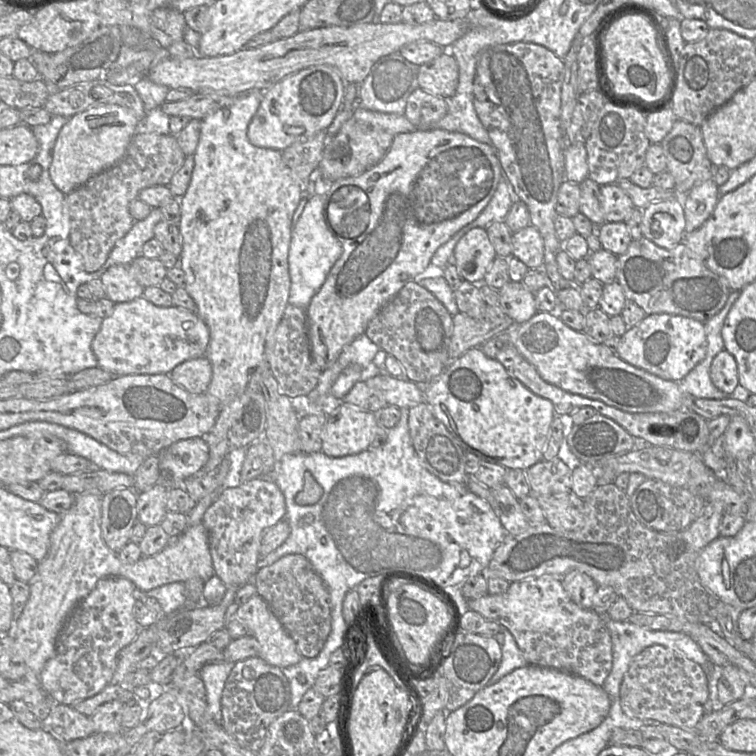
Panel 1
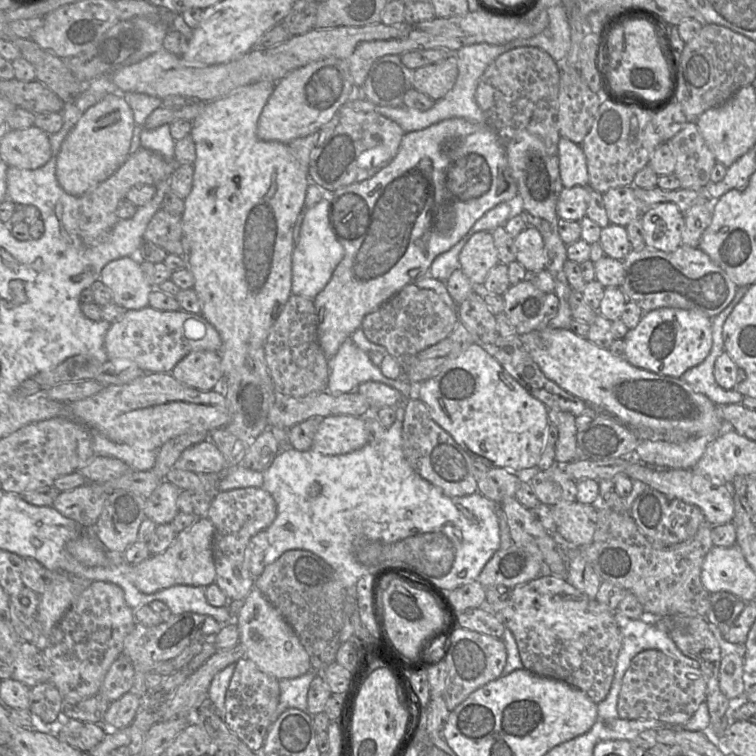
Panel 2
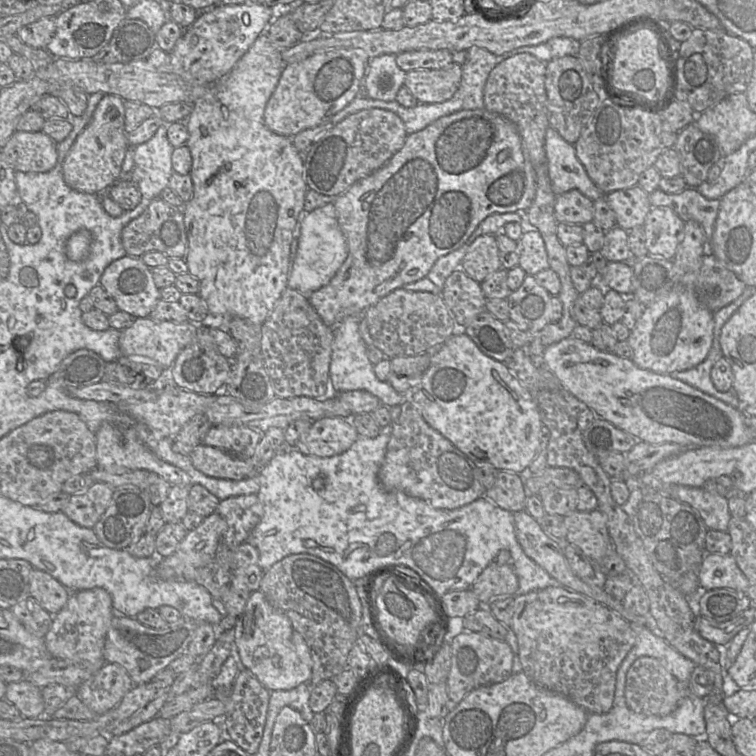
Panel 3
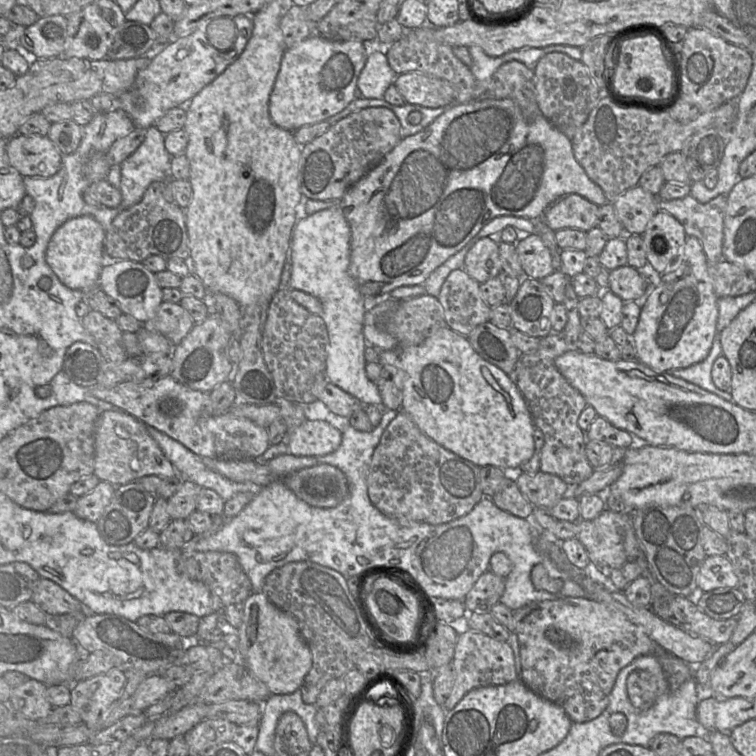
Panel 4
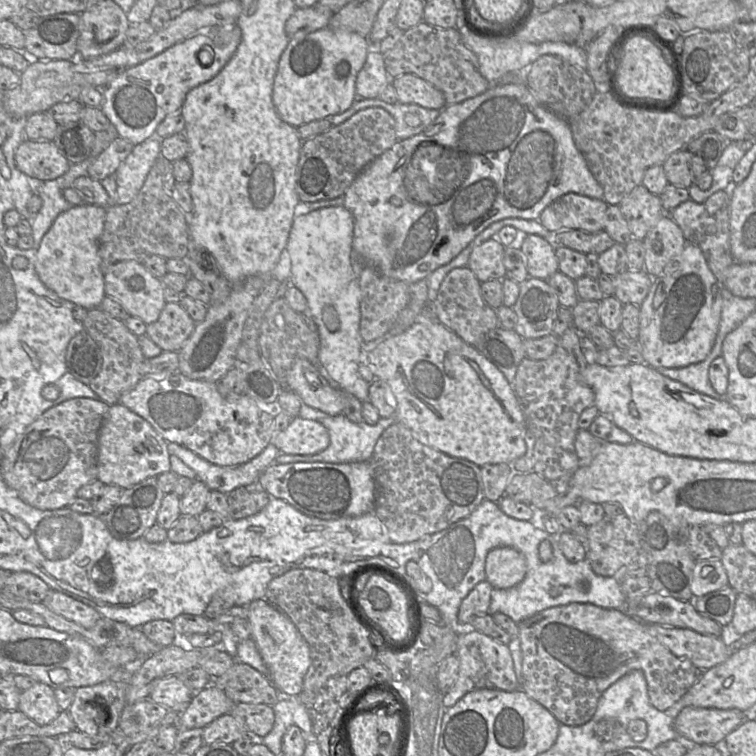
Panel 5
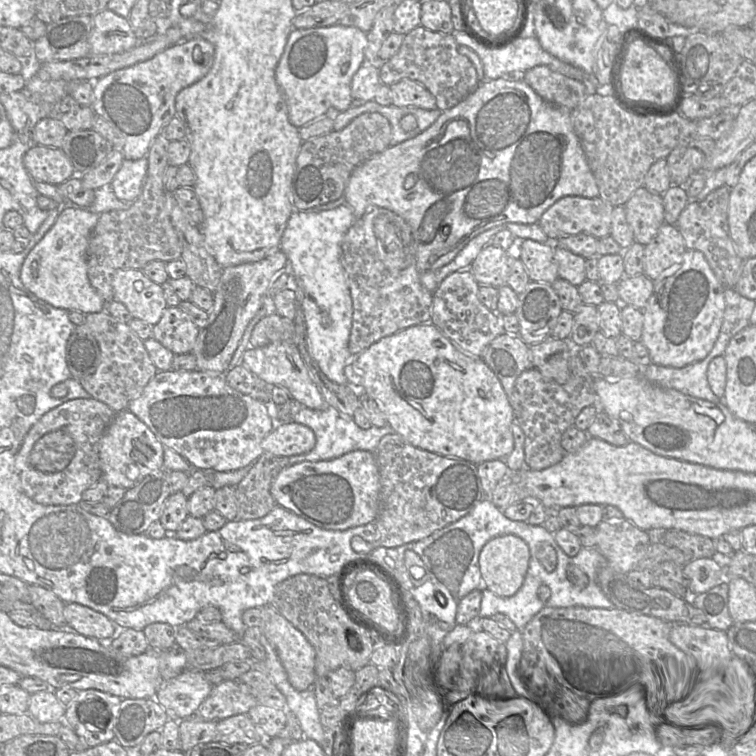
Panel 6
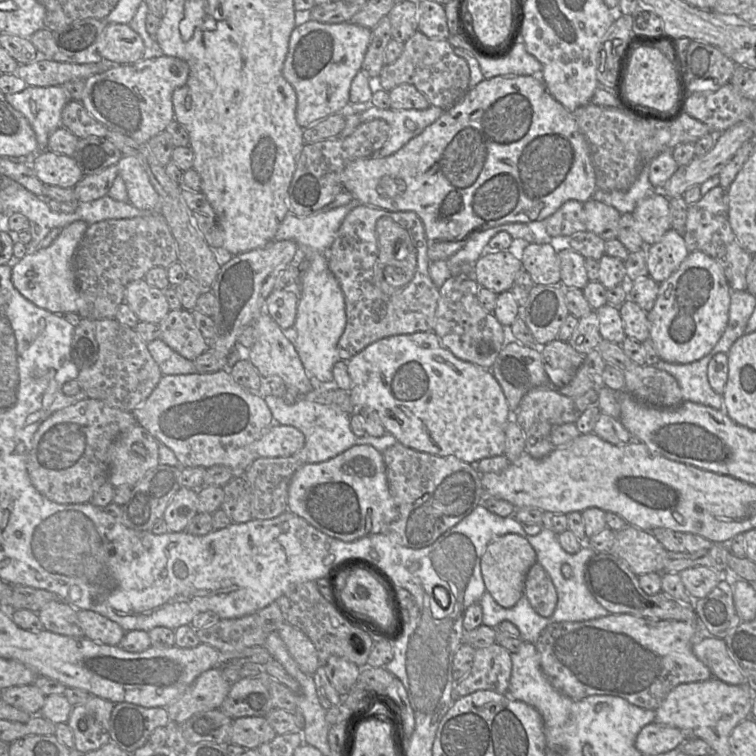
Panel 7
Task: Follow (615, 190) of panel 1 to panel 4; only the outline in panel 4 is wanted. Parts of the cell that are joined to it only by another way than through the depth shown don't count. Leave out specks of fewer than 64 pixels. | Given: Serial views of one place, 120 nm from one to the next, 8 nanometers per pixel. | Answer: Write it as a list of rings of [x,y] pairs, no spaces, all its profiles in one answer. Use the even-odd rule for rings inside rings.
[[[637,185],[619,196],[613,203],[625,234],[642,235],[648,223],[659,211],[659,198]]]

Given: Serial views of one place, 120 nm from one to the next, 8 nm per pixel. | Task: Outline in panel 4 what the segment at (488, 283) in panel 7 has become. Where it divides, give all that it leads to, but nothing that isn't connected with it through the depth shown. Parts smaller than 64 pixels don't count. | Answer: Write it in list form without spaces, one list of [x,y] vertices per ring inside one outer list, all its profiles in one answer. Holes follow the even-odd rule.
[[[490,237],[480,239],[466,254],[463,269],[479,284],[503,275],[499,244]]]

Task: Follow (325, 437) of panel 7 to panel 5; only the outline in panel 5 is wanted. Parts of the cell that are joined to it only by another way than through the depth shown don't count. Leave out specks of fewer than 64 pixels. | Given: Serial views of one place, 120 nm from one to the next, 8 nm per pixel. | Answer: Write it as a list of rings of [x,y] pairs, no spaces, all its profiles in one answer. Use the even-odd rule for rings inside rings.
[[[343,414],[330,415],[317,421],[321,422],[330,434],[330,444],[325,450],[313,455],[293,455],[280,453],[271,465],[294,462],[346,463],[370,461],[378,439],[389,426],[396,422],[396,417],[394,415],[388,418],[380,417],[379,421],[375,425],[369,425],[364,421],[360,423],[353,422]]]

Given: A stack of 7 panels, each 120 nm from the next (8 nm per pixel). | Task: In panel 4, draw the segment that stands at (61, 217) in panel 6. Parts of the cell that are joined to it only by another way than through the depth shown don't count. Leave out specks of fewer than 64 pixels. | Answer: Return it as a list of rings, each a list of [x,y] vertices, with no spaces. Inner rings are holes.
[[[91,216],[69,219],[53,234],[46,251],[46,262],[60,282],[72,290],[90,294],[99,286],[102,268],[107,263],[104,250],[106,231]]]

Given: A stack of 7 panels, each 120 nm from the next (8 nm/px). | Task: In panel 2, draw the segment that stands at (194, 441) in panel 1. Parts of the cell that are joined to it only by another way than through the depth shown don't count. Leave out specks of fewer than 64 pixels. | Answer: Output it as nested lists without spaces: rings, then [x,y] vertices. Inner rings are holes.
[[[209,437],[186,448],[173,468],[197,474],[224,473],[225,459]]]

